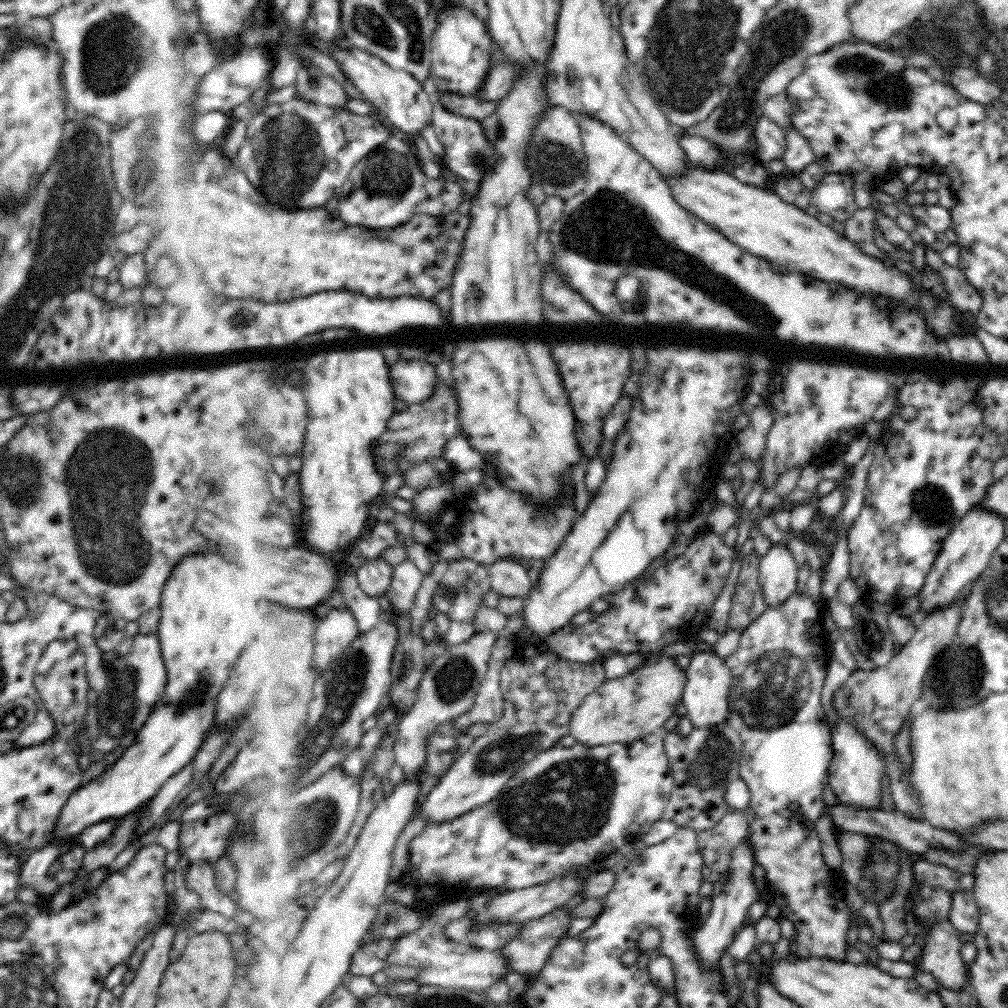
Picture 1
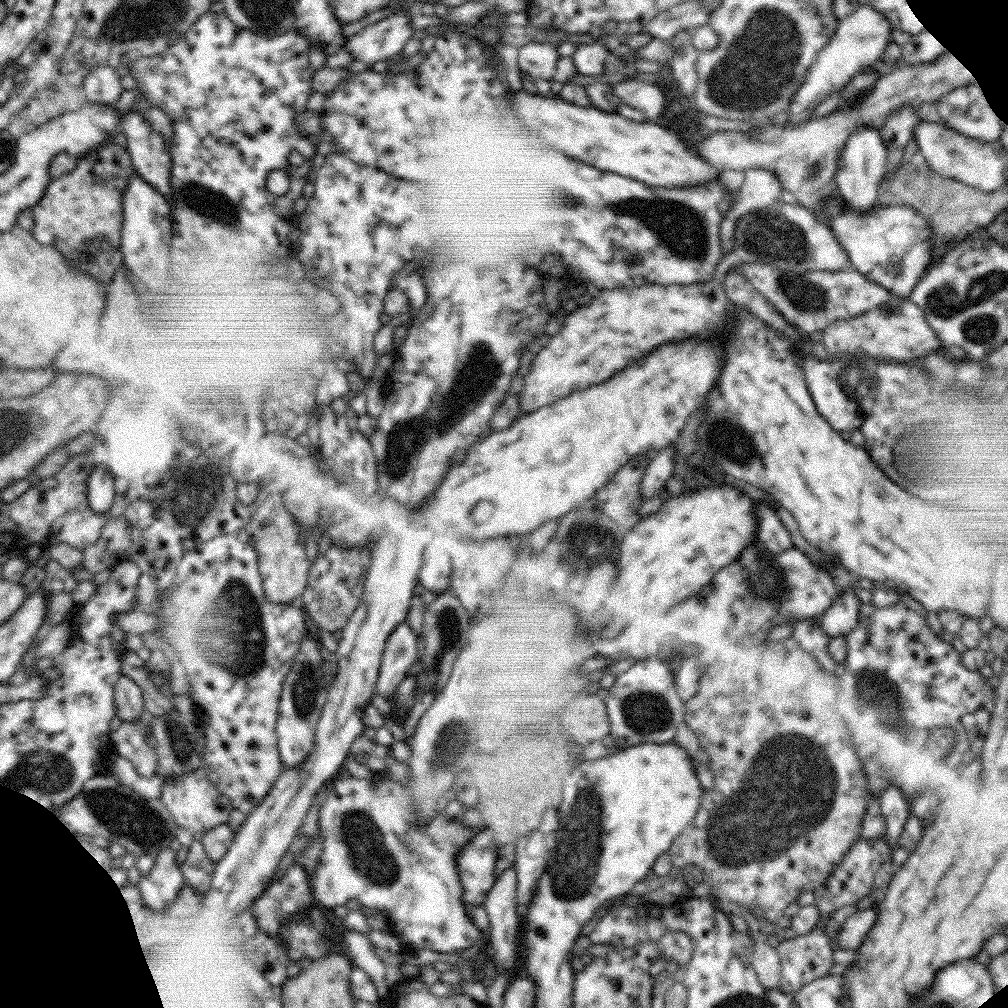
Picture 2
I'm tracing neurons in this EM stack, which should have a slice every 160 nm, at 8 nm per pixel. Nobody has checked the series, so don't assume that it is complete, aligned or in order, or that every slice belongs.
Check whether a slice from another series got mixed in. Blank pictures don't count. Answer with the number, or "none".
none

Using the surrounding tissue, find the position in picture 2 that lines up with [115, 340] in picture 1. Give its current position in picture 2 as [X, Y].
[946, 668]

